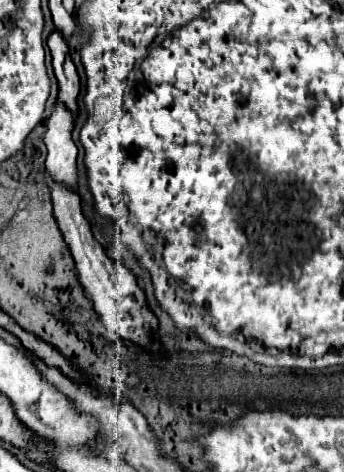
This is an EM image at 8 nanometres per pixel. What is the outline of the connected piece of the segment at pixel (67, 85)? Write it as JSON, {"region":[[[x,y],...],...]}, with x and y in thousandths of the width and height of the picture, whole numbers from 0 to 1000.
{"region":[[[157,64],[140,81],[140,97],[151,110],[151,140],[157,140],[157,157],[169,165],[169,212],[186,216],[186,225],[198,225],[198,233],[209,233],[209,246],[227,242],[227,220],[221,208],[233,199],[233,165],[227,153],[203,127],[198,114],[198,97],[186,89],[186,81],[174,76],[169,64]]]}

